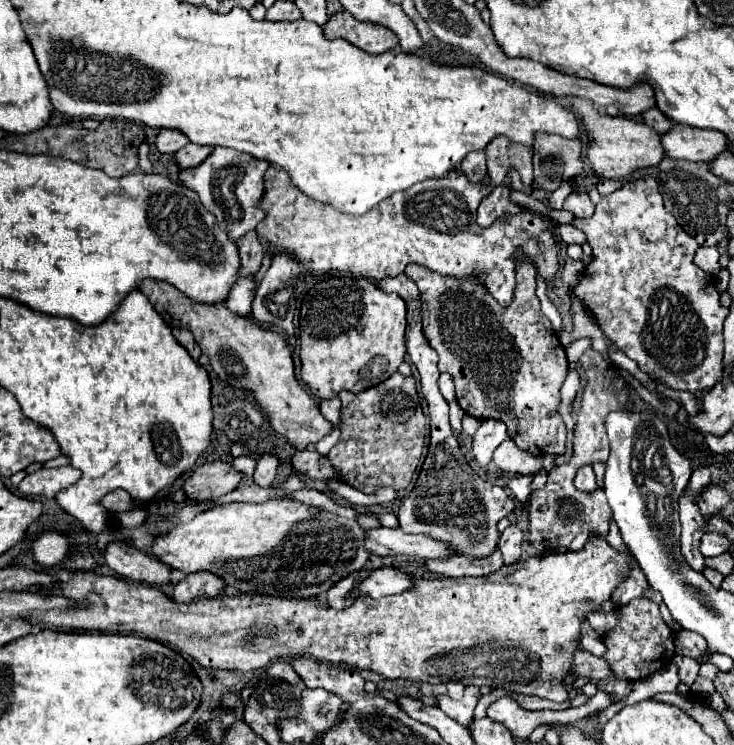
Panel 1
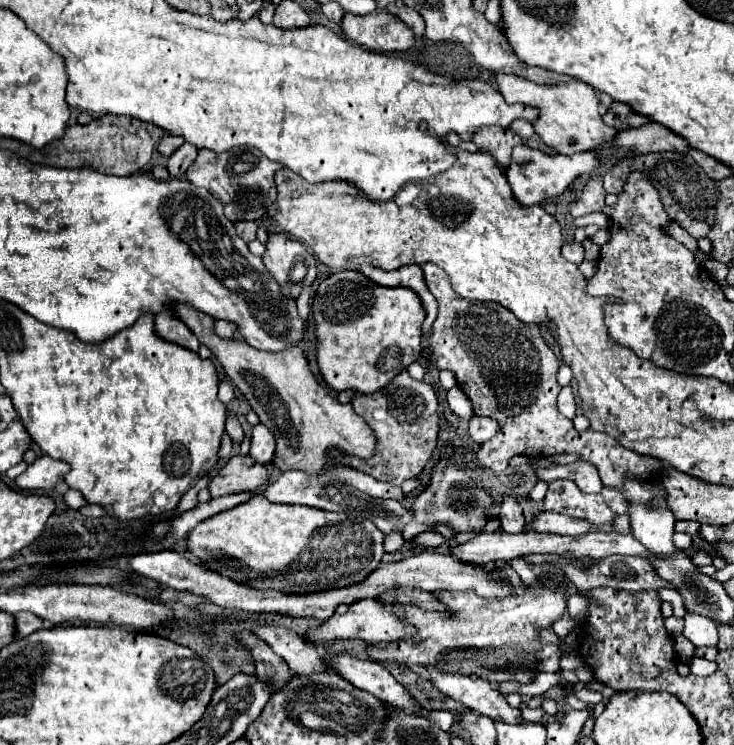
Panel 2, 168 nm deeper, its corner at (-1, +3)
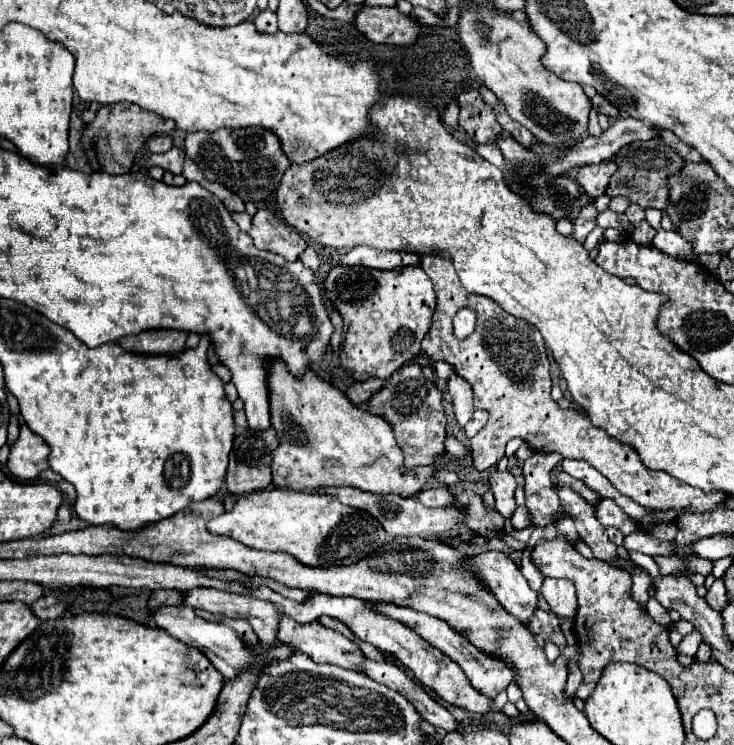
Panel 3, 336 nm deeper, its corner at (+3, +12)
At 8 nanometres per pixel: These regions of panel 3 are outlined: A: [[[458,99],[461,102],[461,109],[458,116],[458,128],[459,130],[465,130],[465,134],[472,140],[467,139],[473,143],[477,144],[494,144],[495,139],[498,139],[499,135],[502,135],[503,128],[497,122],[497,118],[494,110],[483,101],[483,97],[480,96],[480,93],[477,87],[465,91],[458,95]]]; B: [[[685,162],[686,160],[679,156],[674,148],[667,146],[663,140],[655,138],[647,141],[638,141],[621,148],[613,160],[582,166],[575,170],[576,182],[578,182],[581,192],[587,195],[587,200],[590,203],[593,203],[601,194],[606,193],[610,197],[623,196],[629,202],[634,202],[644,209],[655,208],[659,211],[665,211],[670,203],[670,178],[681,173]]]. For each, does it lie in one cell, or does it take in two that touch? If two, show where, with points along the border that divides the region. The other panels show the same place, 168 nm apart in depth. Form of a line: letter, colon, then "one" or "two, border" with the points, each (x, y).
A: one
B: two, border (614, 160), (615, 169), (608, 179), (606, 192)

